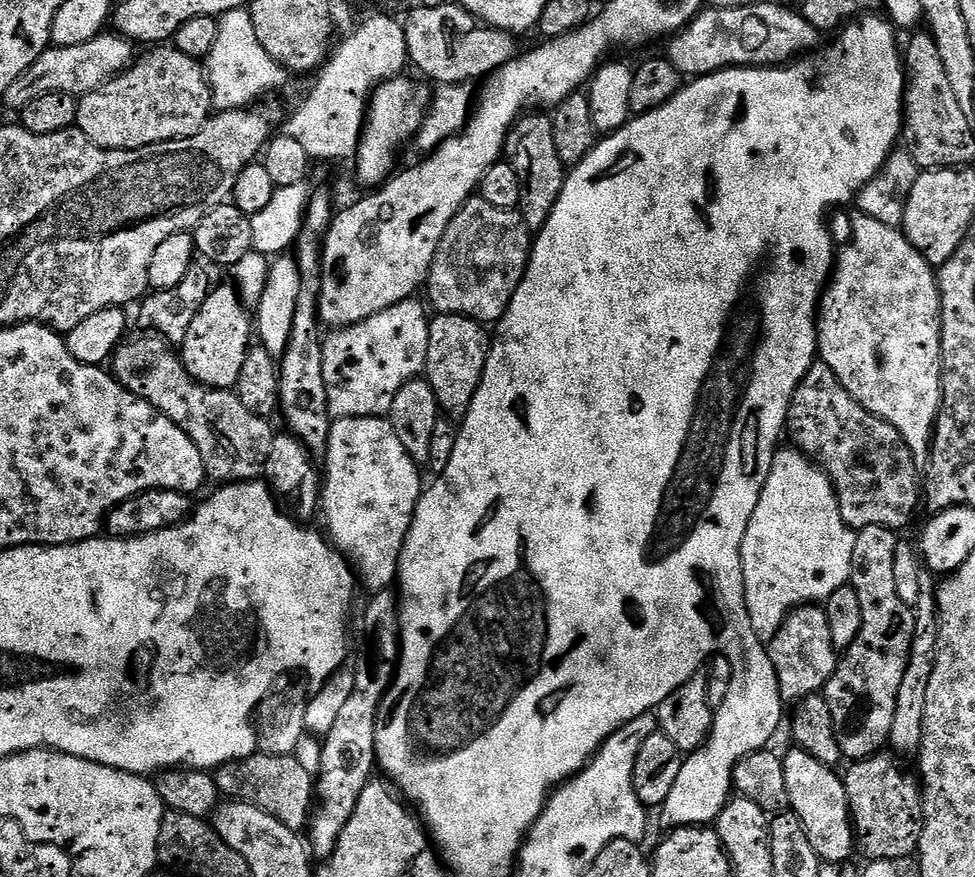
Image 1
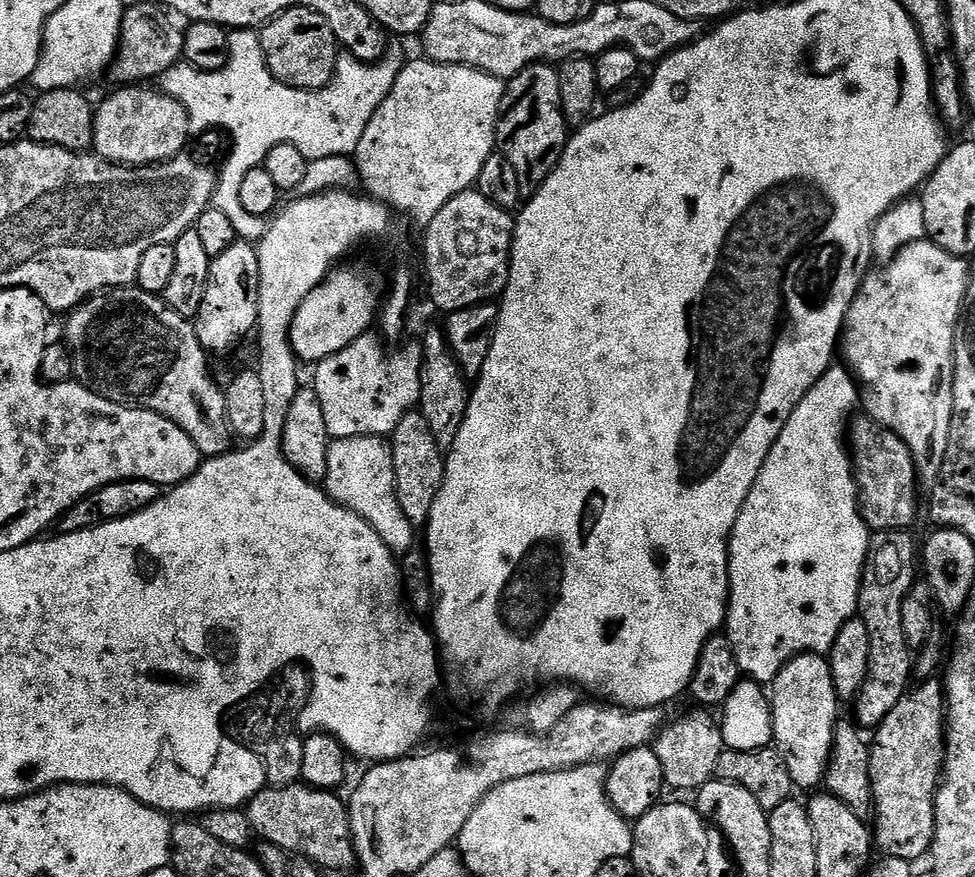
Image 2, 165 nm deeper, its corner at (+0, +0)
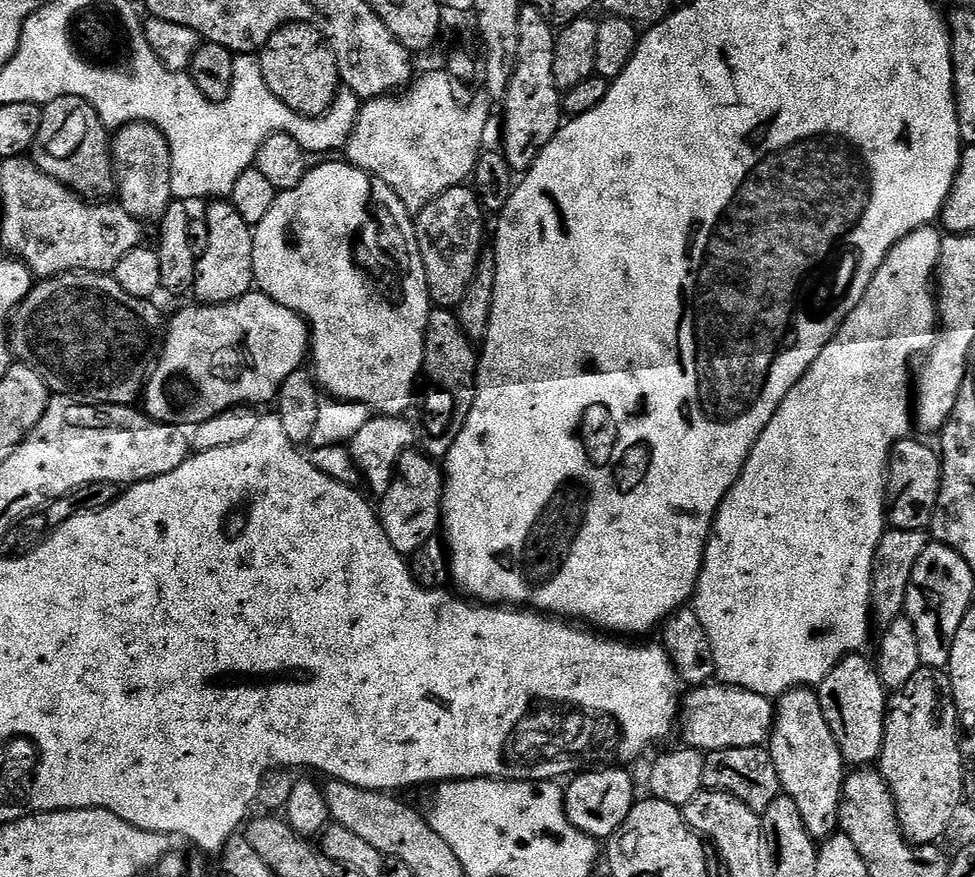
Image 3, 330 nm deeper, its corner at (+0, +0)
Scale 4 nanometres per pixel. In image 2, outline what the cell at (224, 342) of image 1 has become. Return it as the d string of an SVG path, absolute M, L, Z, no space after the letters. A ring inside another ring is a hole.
M237 239L230 250L212 257L210 278L202 306L194 317L198 342L209 354L228 352L255 333L258 322L258 286L260 285L260 253L255 243Z

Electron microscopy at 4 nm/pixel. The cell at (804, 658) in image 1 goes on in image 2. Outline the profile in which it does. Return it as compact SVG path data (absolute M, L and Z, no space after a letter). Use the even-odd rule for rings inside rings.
M815 652L794 656L773 678L770 703L774 747L786 762L786 770L790 770L793 785L797 789L819 789L824 783L824 772L828 768L834 730L838 723L836 687L827 659Z

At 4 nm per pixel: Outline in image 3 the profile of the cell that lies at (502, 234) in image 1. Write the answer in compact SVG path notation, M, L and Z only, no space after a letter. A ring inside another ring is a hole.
M468 186L446 190L414 216L418 250L421 251L422 266L426 270L429 298L435 307L455 309L456 305L462 302L466 290L470 290L470 282L478 270L480 257L486 252L484 219L486 219L484 207L480 205L480 199L476 196L475 191Z

